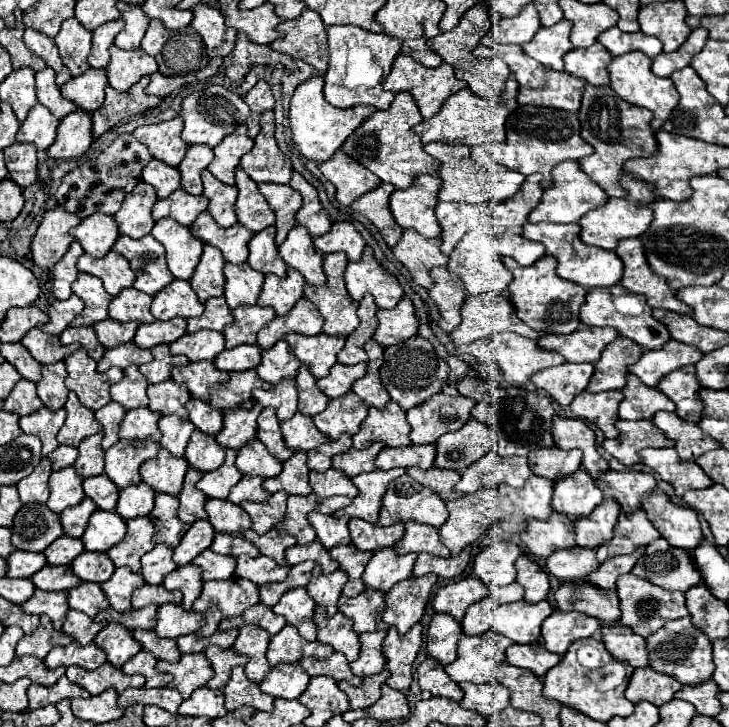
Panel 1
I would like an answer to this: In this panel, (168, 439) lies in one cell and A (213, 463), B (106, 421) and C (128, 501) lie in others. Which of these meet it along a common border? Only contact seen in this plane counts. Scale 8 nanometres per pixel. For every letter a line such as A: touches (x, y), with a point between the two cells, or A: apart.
A: touches (188, 442)
B: apart
C: apart

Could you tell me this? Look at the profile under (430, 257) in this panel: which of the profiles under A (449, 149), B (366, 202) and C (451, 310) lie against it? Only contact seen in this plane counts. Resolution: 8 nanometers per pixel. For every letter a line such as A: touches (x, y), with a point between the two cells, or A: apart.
A: apart
B: touches (399, 239)
C: touches (433, 277)

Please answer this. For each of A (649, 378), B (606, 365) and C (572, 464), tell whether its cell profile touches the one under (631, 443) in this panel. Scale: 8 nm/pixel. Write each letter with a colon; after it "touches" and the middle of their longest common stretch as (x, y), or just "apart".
A: apart
B: apart
C: apart

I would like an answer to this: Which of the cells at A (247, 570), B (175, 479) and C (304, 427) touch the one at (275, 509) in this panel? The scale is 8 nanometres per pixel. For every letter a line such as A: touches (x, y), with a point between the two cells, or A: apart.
A: apart
B: apart
C: apart

